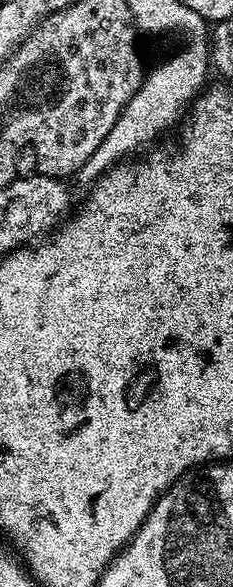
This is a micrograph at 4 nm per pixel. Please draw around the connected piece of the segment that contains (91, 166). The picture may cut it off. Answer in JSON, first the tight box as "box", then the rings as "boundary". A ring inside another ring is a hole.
{"box":[77,37,209,183],"boundary":[[[206,37],[193,39],[180,54],[171,54],[164,62],[157,63],[152,70],[150,67],[129,104],[125,104],[121,116],[117,116],[117,124],[113,124],[109,136],[101,140],[101,148],[97,148],[97,152],[93,152],[89,160],[85,160],[77,175],[78,181],[94,183],[95,179],[107,173],[111,167],[120,165],[126,159],[123,158],[126,154],[138,155],[138,150],[150,138],[155,138],[162,130],[169,129],[171,122],[178,123],[188,113],[191,103],[208,85],[207,70],[209,74],[209,42]]]}

